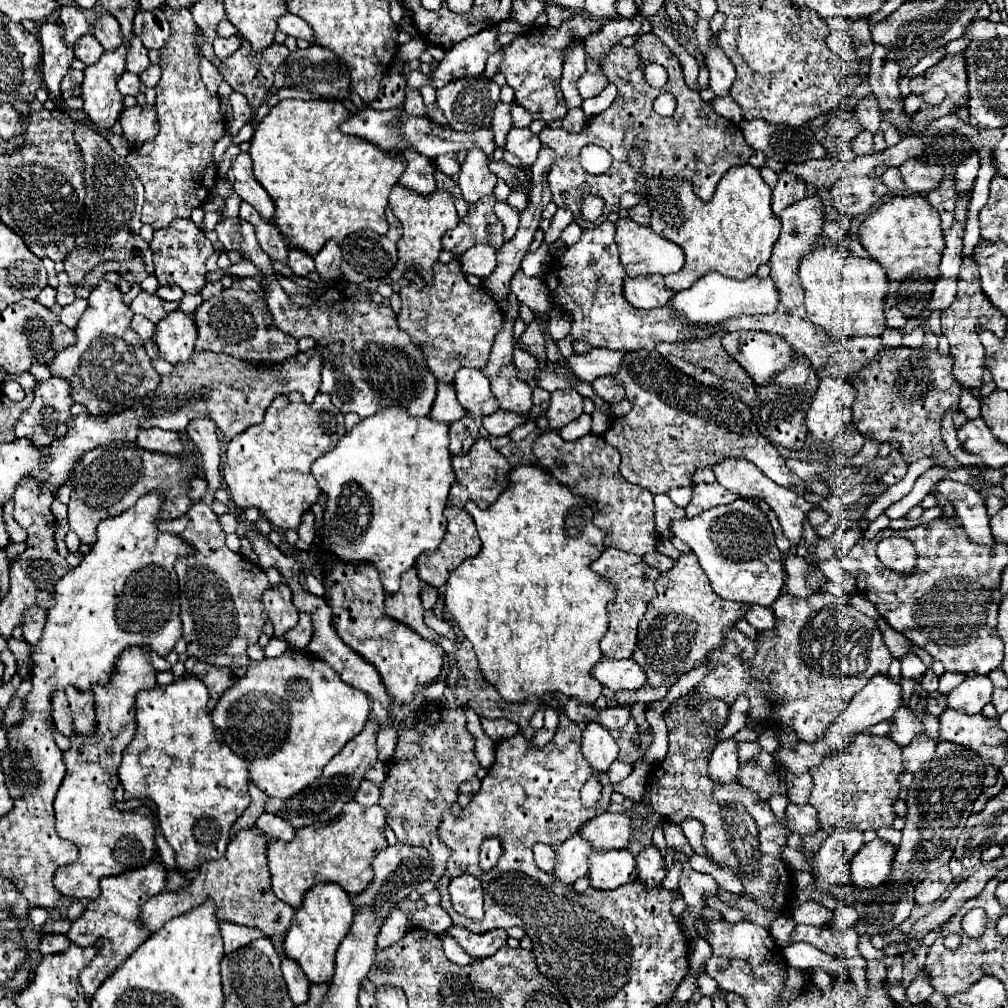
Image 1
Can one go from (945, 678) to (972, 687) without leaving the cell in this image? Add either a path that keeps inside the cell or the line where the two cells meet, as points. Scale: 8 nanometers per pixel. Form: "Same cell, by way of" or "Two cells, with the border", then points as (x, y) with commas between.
Two cells, with the border (946, 695), (949, 694), (951, 690), (957, 688), (957, 686), (960, 686), (968, 677)

